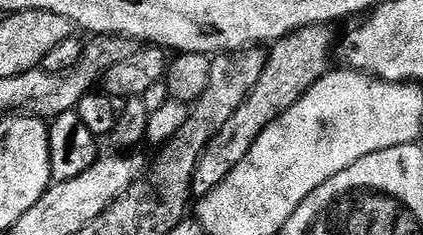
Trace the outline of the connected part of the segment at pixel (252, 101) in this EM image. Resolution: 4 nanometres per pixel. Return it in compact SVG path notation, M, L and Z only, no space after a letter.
M321 26L301 28L298 32L292 32L282 40L276 41L268 49L265 69L259 82L255 82L243 106L239 106L231 119L223 125L223 130L219 130L219 134L211 138L211 142L197 160L191 181L191 192L194 197L200 198L211 194L211 190L215 190L215 186L219 186L219 182L231 170L235 170L235 166L247 156L247 150L255 146L259 134L263 134L269 123L285 112L314 82L325 75L327 65L324 56L329 44L325 32L326 29Z

